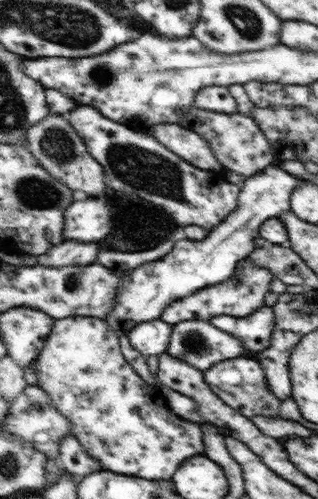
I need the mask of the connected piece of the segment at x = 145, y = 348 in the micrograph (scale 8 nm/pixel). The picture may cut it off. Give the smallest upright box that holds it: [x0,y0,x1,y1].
[127,319,173,357]

